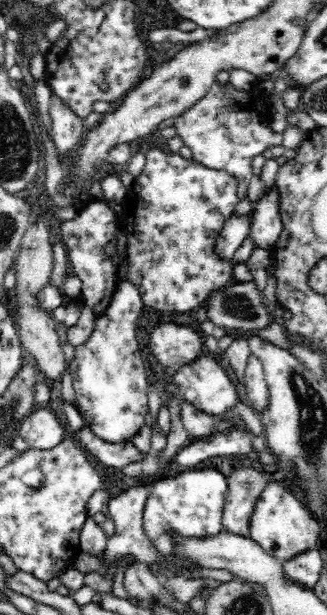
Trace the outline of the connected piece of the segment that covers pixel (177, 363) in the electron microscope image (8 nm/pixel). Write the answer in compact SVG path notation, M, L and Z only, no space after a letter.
M161 323L149 335L149 350L153 358L170 372L199 358L202 347L203 340L192 326Z

